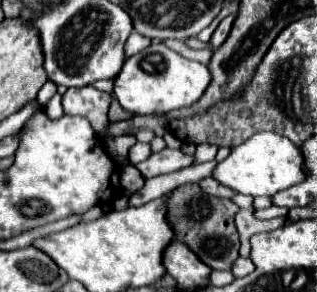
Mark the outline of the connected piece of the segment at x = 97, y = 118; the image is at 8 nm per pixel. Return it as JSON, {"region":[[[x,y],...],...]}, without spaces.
{"region":[[[83,86],[83,88],[67,88],[63,94],[63,110],[69,116],[85,116],[91,124],[93,130],[101,140],[111,138],[107,128],[109,128],[109,118],[107,110],[111,104],[111,94],[101,92],[93,86]]]}

